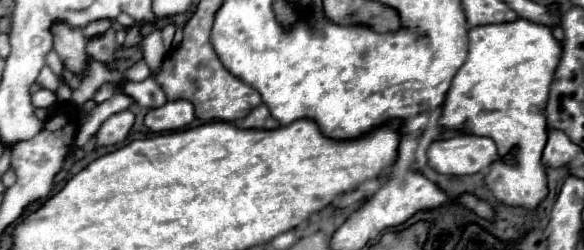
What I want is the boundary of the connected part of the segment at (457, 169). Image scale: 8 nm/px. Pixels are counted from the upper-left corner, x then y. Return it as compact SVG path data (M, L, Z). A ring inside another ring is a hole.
M466 134L434 142L428 148L428 164L440 174L464 176L464 174L476 174L498 160L514 166L516 152L518 148L512 148L506 156L500 156L494 140L486 136Z

